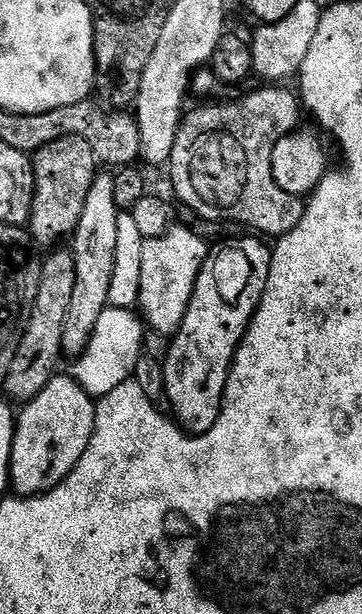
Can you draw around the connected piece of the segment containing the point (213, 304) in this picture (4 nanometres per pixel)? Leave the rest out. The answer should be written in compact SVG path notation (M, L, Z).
M243 235L223 240L207 252L182 326L169 342L162 361L164 397L170 400L173 420L191 435L212 431L222 410L234 356L270 284L271 250L265 243L257 236Z

